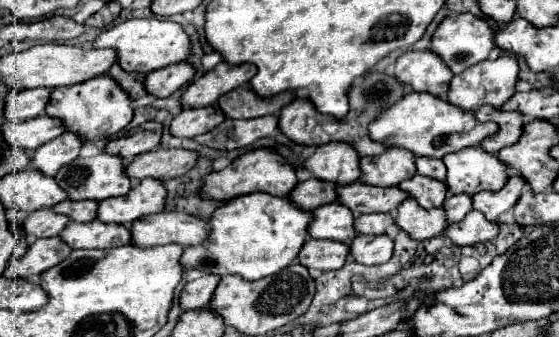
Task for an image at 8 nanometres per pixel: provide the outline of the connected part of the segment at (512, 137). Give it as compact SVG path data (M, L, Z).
M482 106L474 112L474 118L478 122L492 120L492 122L498 124L498 132L480 142L480 146L490 154L498 154L500 148L518 142L518 136L522 134L524 118L518 112L502 112L502 110L496 110L496 108L490 108L490 106Z

